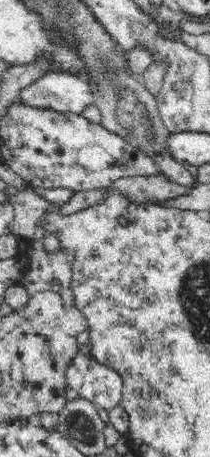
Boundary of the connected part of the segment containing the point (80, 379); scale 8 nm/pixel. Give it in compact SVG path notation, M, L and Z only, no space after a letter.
M79 354L67 367L66 376L68 387L77 391L80 398L93 402L98 409L111 410L122 400L122 376L92 356Z

